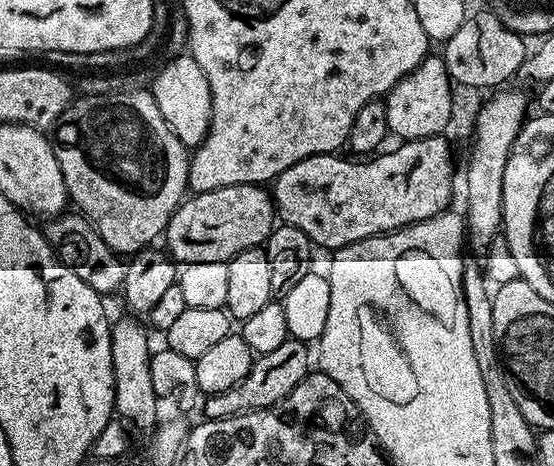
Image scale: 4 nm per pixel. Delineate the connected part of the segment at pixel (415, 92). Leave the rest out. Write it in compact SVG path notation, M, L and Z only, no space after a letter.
M429 54L405 78L397 81L385 97L388 133L400 141L429 138L446 133L451 124L451 88L453 81L442 55Z

